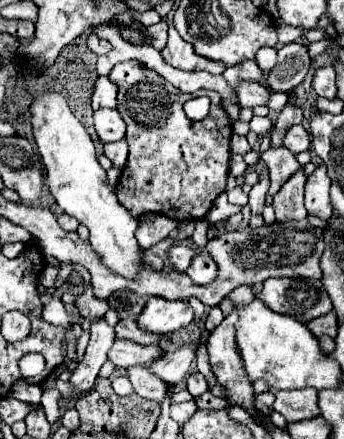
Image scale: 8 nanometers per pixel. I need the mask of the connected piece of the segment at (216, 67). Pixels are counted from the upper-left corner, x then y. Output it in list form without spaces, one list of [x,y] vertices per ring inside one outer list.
[[[169,25],[169,39],[167,39],[167,45],[161,49],[161,57],[171,67],[179,67],[179,69],[189,69],[189,71],[201,69],[201,71],[209,71],[213,75],[221,75],[225,71],[223,63],[209,61],[205,57],[195,55],[193,45],[183,41],[173,25]]]

